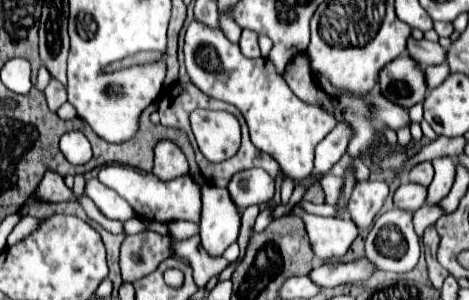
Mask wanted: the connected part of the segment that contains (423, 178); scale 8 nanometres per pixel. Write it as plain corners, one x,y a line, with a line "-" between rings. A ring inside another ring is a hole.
421,162
421,164
413,166
411,172
407,174
407,180
415,182
415,184
429,186
431,180
433,180
433,164
431,162

